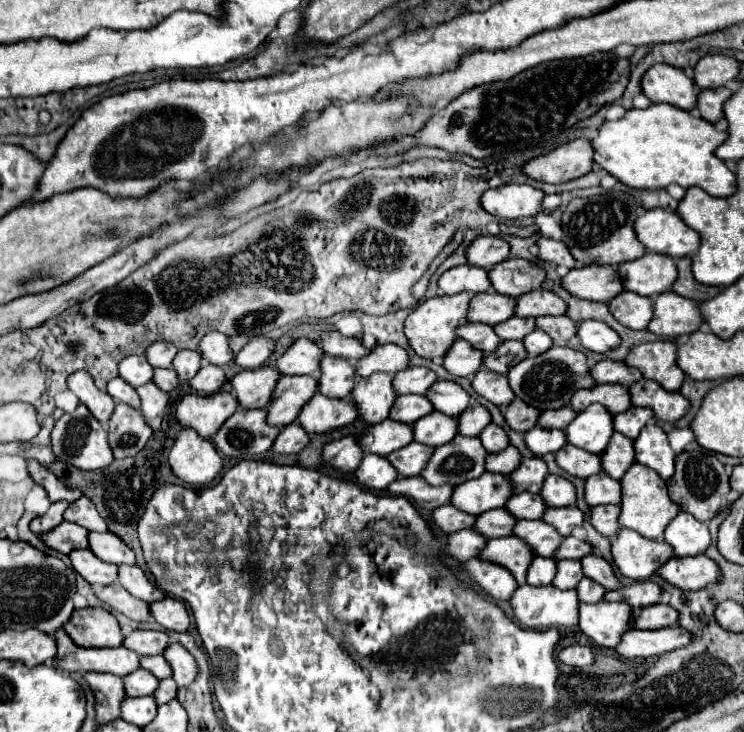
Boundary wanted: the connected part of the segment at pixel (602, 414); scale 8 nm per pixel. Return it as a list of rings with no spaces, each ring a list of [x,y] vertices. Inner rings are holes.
[[[592,403],[588,409],[576,415],[572,425],[568,425],[564,433],[568,437],[568,443],[600,455],[612,439],[614,417],[604,405]]]

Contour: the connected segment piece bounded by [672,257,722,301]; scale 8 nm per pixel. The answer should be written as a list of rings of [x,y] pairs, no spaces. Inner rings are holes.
[[[680,257],[676,259],[676,267],[678,267],[678,279],[676,285],[672,285],[672,291],[676,291],[682,297],[694,299],[694,301],[708,301],[712,297],[716,297],[722,289],[720,287],[708,287],[708,285],[700,285],[694,277],[692,277],[692,259],[690,257]]]

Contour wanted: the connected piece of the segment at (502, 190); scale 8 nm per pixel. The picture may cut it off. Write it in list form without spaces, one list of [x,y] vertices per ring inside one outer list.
[[[524,183],[524,185],[502,185],[498,189],[488,189],[482,195],[482,207],[498,219],[520,219],[534,217],[542,209],[544,191]]]

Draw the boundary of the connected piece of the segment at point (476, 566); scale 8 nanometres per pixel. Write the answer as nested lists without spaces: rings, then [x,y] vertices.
[[[480,557],[466,561],[462,569],[494,599],[510,599],[518,587],[514,575],[506,567],[484,561]]]

